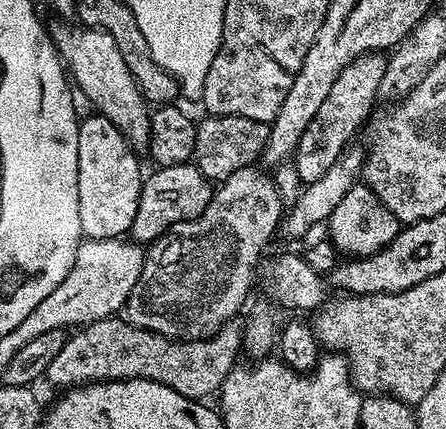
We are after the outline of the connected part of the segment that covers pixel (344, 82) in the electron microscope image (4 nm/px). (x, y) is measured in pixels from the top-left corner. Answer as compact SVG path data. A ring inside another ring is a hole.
M366 52L360 58L348 62L344 70L340 70L340 78L332 82L332 91L320 106L316 118L308 122L308 130L300 138L292 162L298 171L303 185L316 182L324 177L328 168L335 164L346 151L353 136L359 135L360 129L369 121L375 111L374 99L382 92L382 79L386 73L387 57L379 52Z

